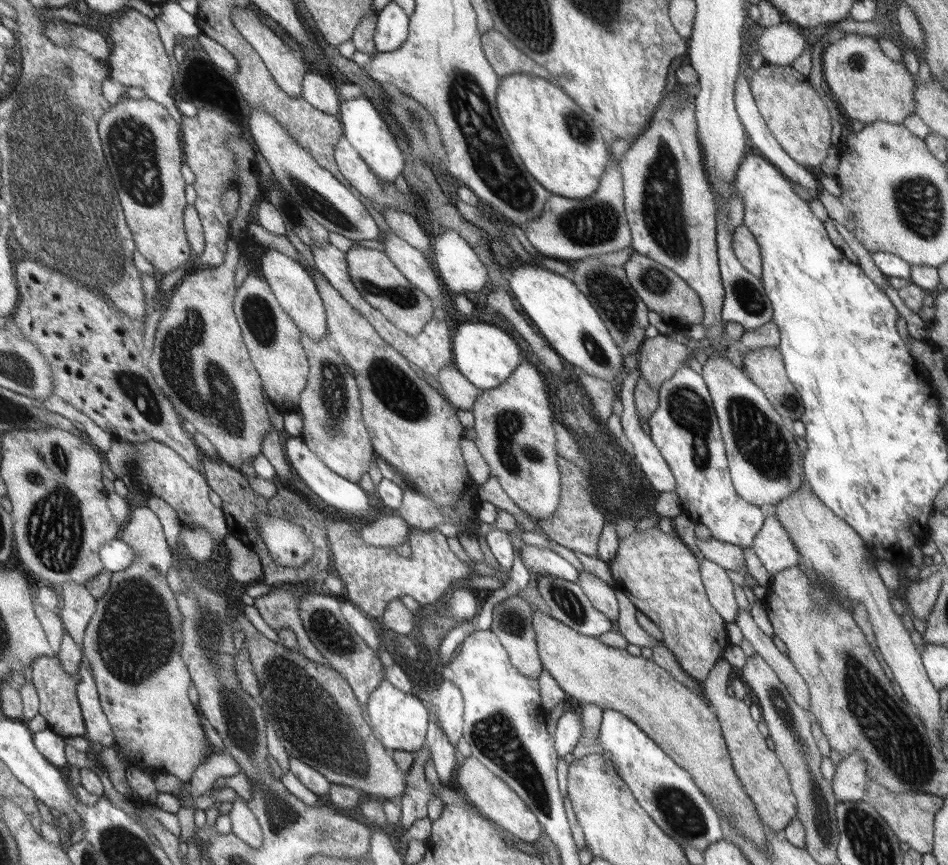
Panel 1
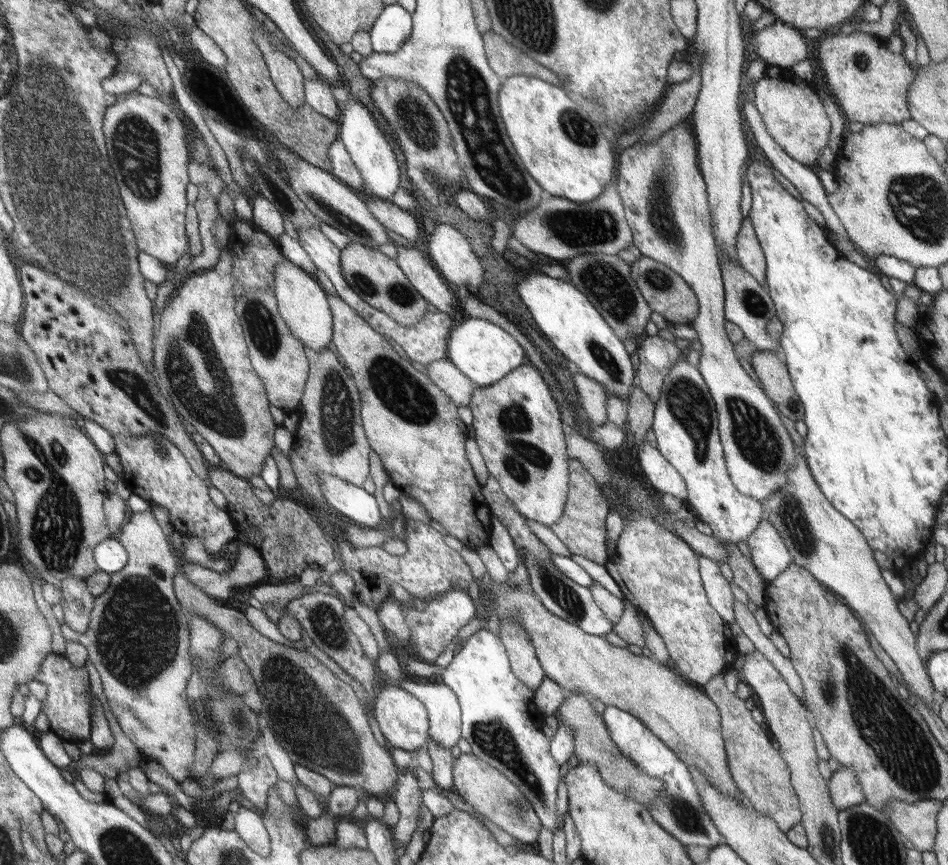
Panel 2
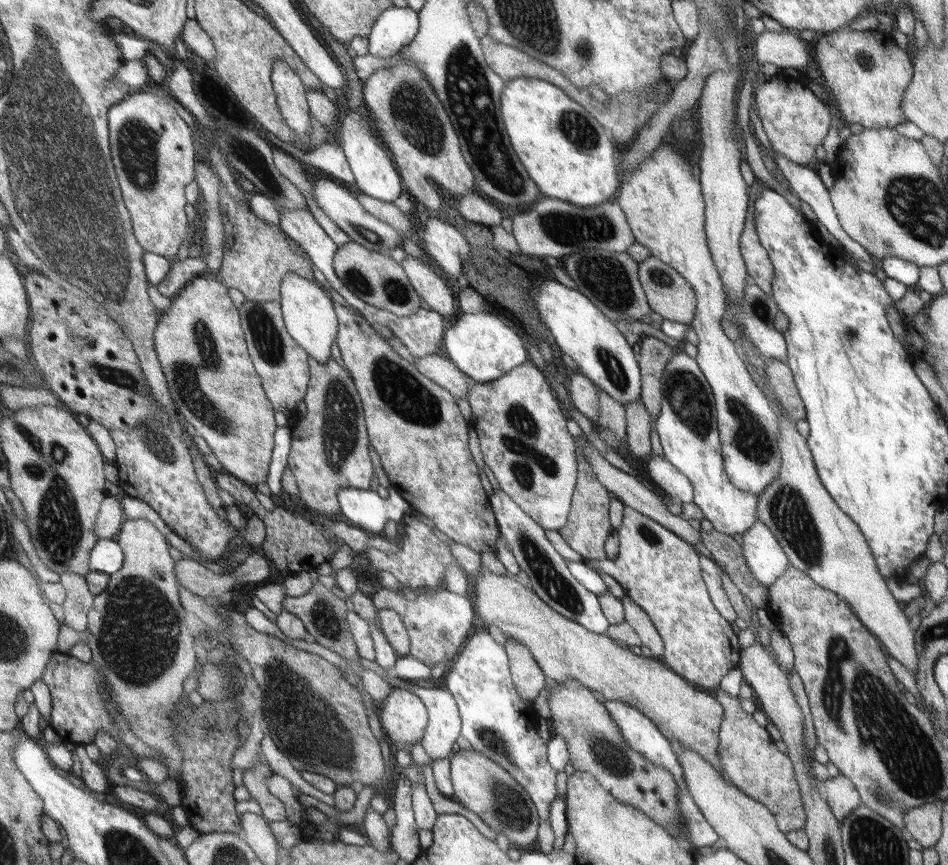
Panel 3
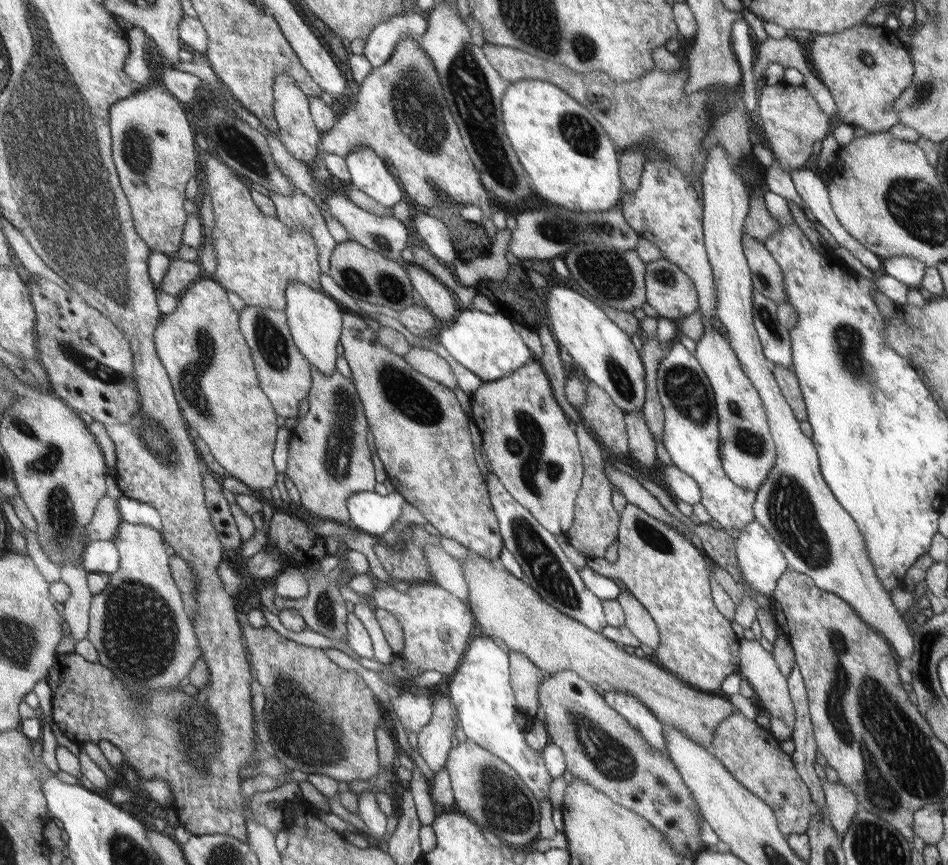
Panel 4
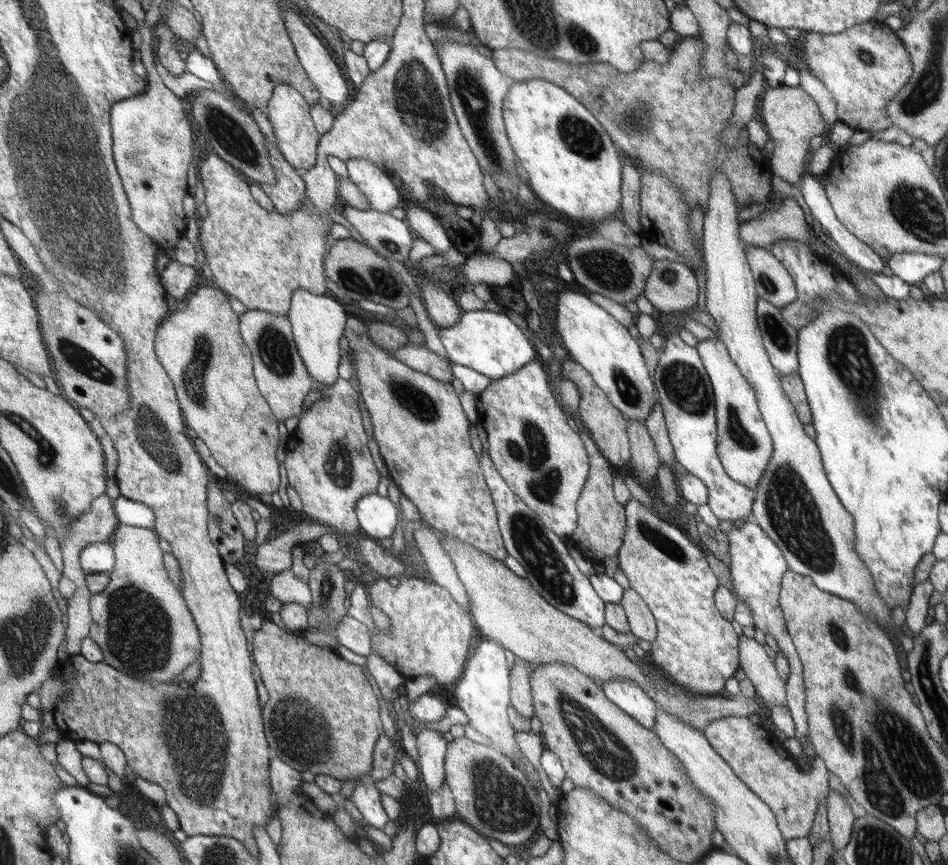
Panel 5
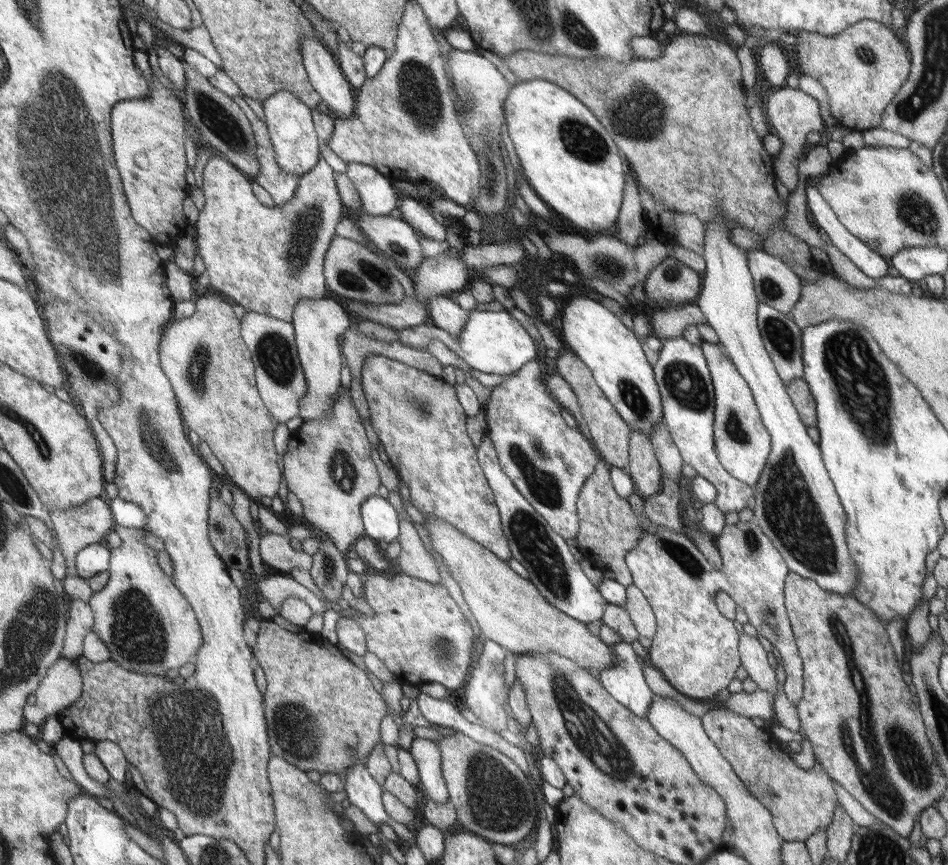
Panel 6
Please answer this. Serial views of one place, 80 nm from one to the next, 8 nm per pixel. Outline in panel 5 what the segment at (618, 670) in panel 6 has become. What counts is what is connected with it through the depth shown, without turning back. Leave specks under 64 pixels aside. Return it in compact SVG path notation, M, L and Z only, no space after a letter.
M608 680L602 684L607 700L618 705L627 716L634 717L639 724L654 727L658 705L650 699L639 684L633 680Z

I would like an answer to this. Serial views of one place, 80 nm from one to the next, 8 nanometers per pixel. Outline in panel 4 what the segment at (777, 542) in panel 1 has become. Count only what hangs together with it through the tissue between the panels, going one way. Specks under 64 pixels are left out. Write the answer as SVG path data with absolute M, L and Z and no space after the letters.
M757 521L746 524L740 530L737 539L734 539L734 543L736 546L736 559L738 560L737 570L739 570L741 578L750 586L752 591L758 592L768 598L768 606L762 609L768 611L770 614L770 594L774 591L776 587L775 583L777 583L779 576L782 576L783 572L786 571L787 560L775 542L774 537L771 537L770 533Z

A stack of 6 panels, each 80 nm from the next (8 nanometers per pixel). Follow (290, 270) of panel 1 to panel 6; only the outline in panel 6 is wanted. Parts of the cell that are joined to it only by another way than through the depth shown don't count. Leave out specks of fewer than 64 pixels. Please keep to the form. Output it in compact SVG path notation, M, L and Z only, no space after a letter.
M301 298L295 304L291 325L294 328L294 341L301 362L302 372L308 384L306 396L300 401L298 416L303 422L307 420L327 420L330 412L333 394L338 391L339 368L341 368L341 352L337 344L337 336L343 334L349 324L349 316L345 310L332 298L313 300Z

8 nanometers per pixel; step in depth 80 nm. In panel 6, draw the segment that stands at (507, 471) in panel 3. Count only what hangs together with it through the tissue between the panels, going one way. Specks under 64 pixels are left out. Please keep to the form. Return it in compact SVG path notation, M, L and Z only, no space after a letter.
M536 361L522 367L514 376L503 378L497 386L490 388L489 398L481 405L487 418L487 437L497 452L498 463L509 477L511 484L522 497L546 520L553 532L566 538L574 538L578 530L577 500L586 480L597 464L589 442L573 428L567 428L561 418L561 408L551 400L548 388L543 384L543 374Z

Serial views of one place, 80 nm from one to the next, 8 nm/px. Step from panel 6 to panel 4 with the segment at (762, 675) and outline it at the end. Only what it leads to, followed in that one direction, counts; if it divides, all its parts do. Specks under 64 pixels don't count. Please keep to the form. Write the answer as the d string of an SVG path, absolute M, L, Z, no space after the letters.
M741 638L738 656L739 672L742 678L751 685L753 692L757 694L757 698L761 702L761 708L767 712L769 717L774 716L781 720L792 735L794 724L796 724L796 708L788 692L788 684L785 684L785 676L779 674L779 670L777 670L777 666L775 666L771 655L767 654L755 639L747 640Z

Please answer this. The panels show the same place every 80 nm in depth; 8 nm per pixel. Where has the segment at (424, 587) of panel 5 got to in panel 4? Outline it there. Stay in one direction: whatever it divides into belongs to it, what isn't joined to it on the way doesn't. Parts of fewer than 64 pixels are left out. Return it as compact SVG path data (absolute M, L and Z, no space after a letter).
M378 583L369 596L372 607L386 610L393 615L401 625L404 636L404 647L399 658L405 662L410 662L422 672L424 670L437 670L444 678L453 676L455 667L461 663L463 652L469 647L469 632L473 630L473 613L469 604L463 604L461 600L446 589L439 588L433 583L407 583L408 589L406 593L401 593L391 586L391 583Z

